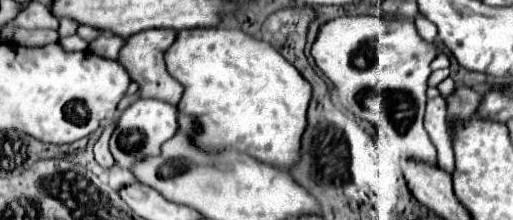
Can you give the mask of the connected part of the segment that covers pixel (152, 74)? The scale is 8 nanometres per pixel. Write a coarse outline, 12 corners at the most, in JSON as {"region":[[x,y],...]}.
{"region":[[175,29],[131,35],[121,63],[141,97],[179,105],[183,87],[165,67]]}

